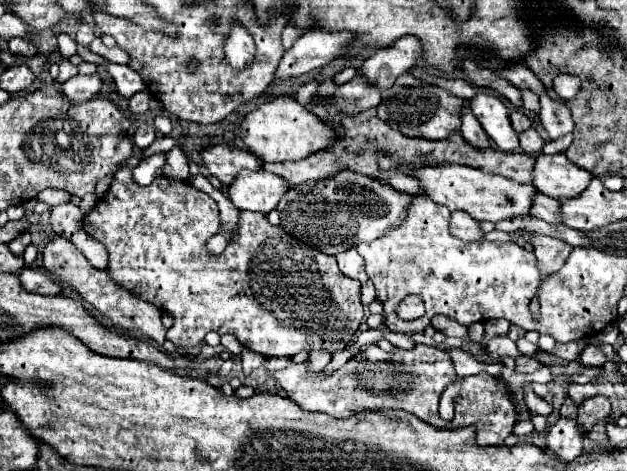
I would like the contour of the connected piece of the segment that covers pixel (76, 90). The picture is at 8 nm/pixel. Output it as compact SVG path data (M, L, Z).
M76 75L72 79L68 79L62 89L64 89L64 95L74 101L74 103L84 103L84 101L90 101L102 87L102 79L98 75Z

